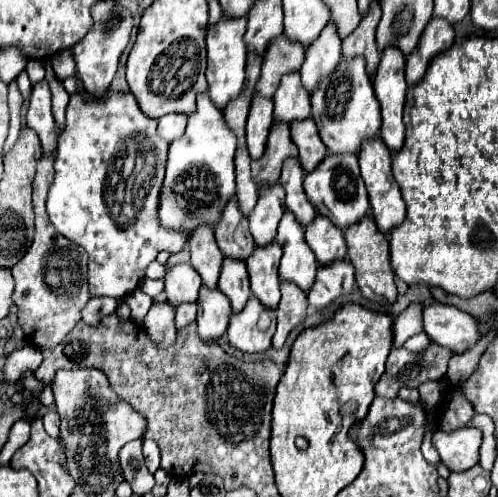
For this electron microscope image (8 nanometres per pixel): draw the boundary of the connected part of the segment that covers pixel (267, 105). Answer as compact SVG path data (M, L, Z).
M254 93L252 107L248 113L248 125L246 125L248 149L252 159L258 159L264 153L272 121L274 121L274 101Z

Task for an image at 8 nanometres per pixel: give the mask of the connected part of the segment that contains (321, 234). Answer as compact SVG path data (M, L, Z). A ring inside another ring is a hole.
M318 213L314 221L306 227L306 243L314 251L320 265L328 265L336 259L346 257L344 231L332 225L332 221L326 215Z

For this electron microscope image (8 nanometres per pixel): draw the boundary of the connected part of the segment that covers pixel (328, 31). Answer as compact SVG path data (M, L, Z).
M328 21L320 37L316 37L316 41L312 41L312 45L308 45L306 49L306 59L300 67L304 87L312 93L312 89L316 89L316 85L320 83L320 77L324 77L324 73L330 73L340 57L340 35L336 25Z

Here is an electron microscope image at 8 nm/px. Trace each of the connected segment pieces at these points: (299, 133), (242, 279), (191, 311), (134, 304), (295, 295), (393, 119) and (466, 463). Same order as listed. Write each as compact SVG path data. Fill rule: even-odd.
M306 117L304 121L292 121L290 129L292 139L300 151L300 163L304 171L312 171L328 155L328 149L318 135L316 123L312 121L312 117Z
M224 257L220 279L218 279L220 291L230 299L232 309L240 311L242 305L246 305L248 297L252 295L250 283L248 283L248 271L244 261L236 261L232 257Z
M182 303L176 309L176 327L186 327L196 319L196 303Z
M134 289L132 293L128 293L124 297L124 303L130 307L130 315L134 321L142 321L148 313L148 309L152 307L154 299L148 297L146 293L142 293L142 289Z
M282 281L280 283L280 303L278 303L278 327L276 327L276 333L274 333L274 347L282 347L288 333L296 327L296 325L302 325L304 319L306 319L306 307L308 307L308 301L306 301L306 293L302 289L298 289L294 283L290 281Z
M390 45L382 51L380 65L374 73L374 91L382 109L380 137L392 153L396 153L396 149L400 149L400 145L404 143L402 109L408 89L404 79L404 65L406 55L398 47Z
M464 427L456 431L436 431L432 437L442 461L450 471L466 471L480 463L482 431Z

